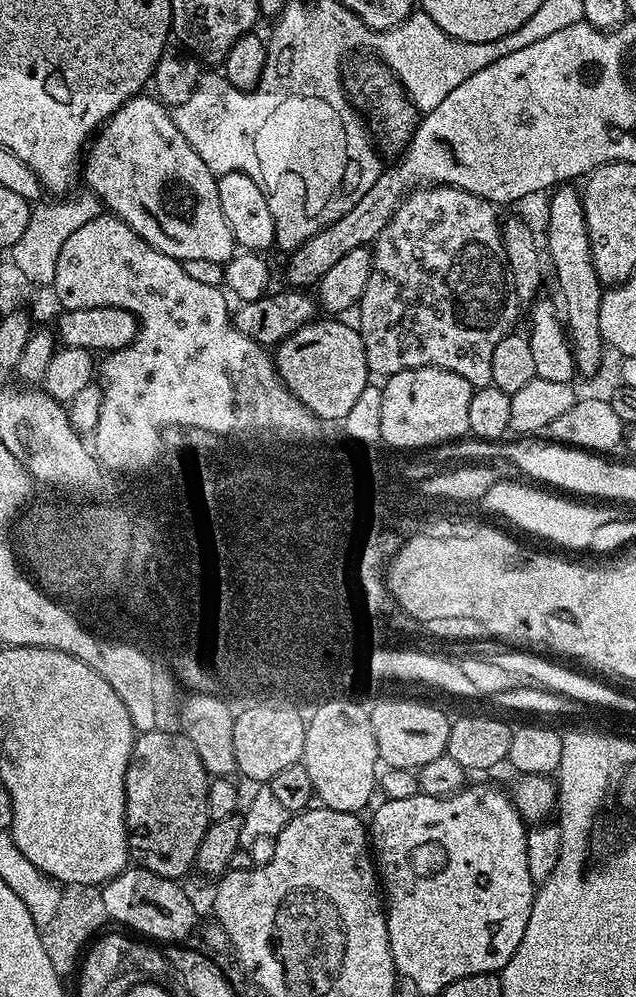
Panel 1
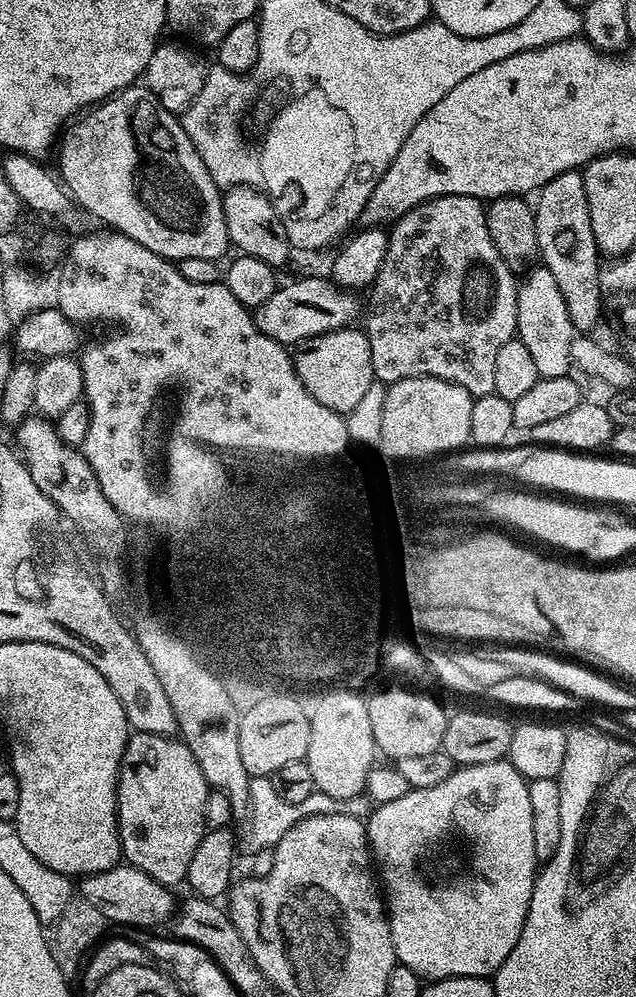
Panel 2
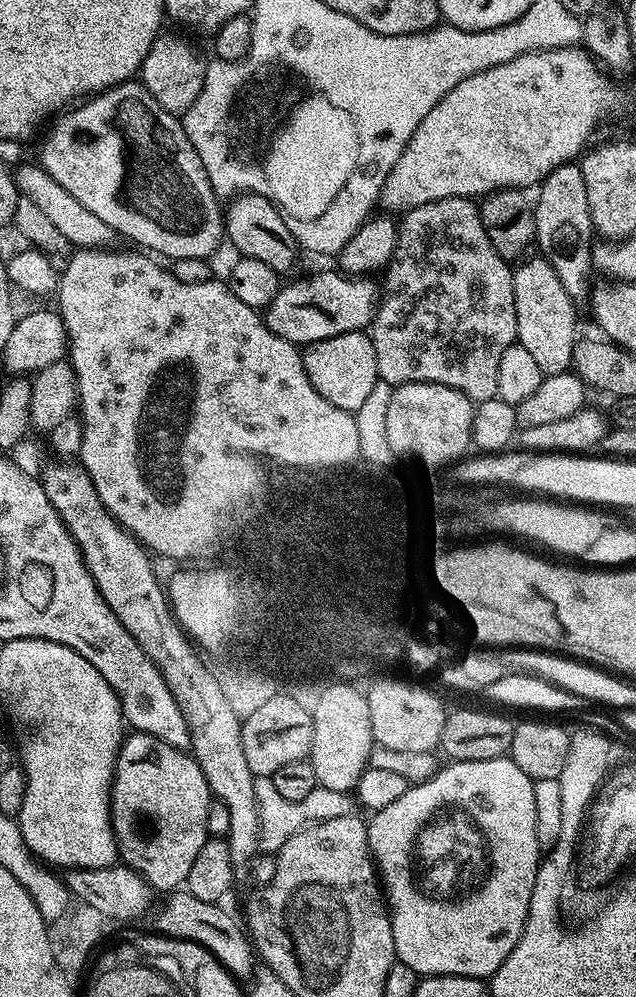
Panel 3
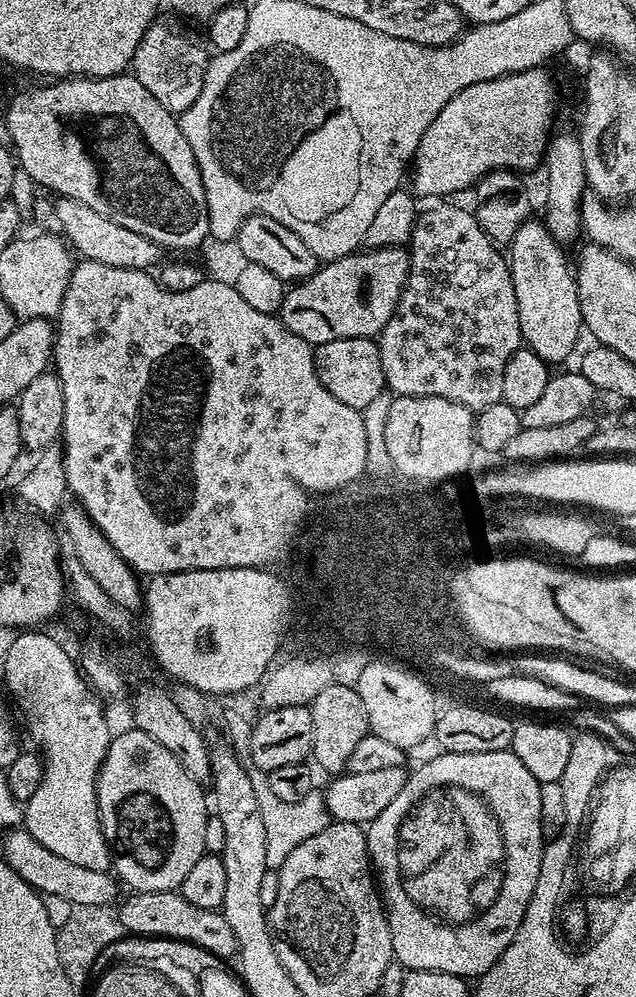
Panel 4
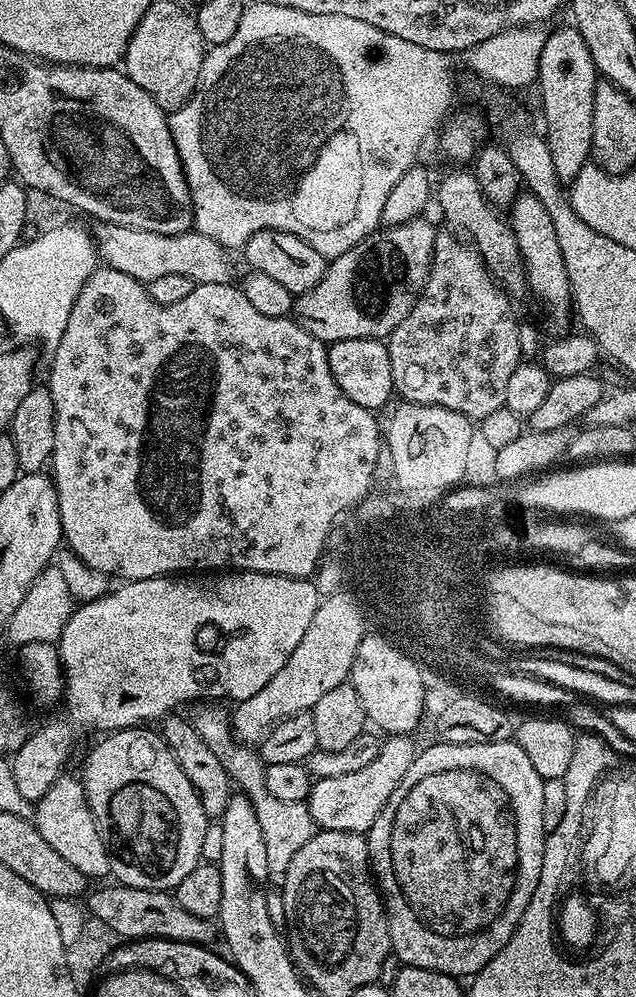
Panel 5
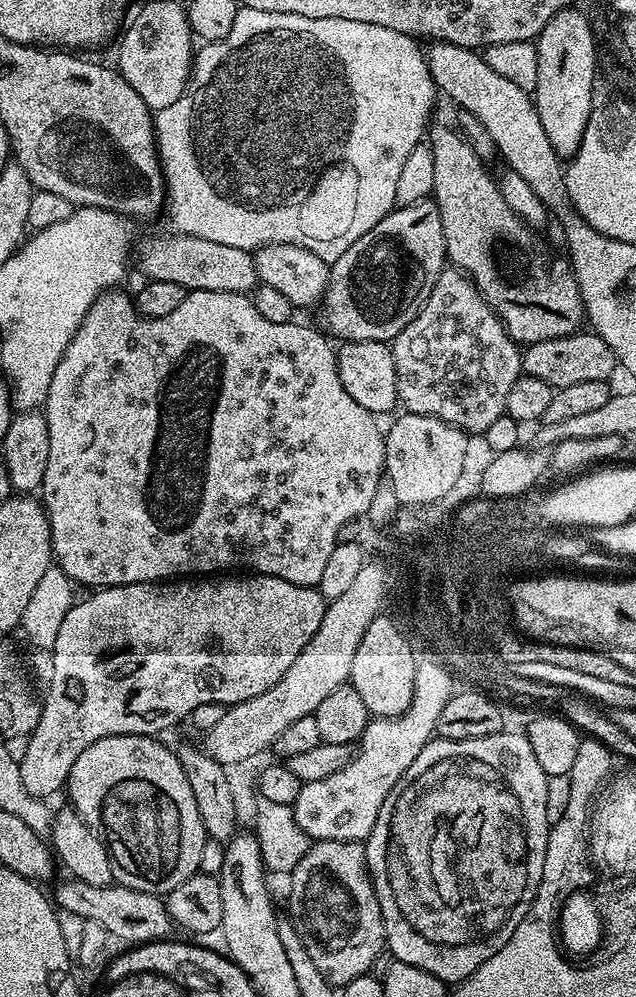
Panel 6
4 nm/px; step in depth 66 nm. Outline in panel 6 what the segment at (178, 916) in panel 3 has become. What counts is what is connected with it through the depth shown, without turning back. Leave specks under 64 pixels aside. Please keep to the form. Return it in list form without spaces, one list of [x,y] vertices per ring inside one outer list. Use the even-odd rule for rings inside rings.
[[[67,878],[56,888],[54,895],[55,907],[62,911],[69,911],[72,914],[78,914],[78,917],[87,921],[89,925],[96,925],[98,928],[105,928],[111,933],[118,934],[119,938],[124,940],[125,945],[135,946],[138,944],[150,944],[154,940],[163,940],[169,935],[168,931],[173,931],[174,925],[164,896],[155,896],[142,890],[127,888],[115,882],[106,886],[90,886],[86,882],[75,878]]]

